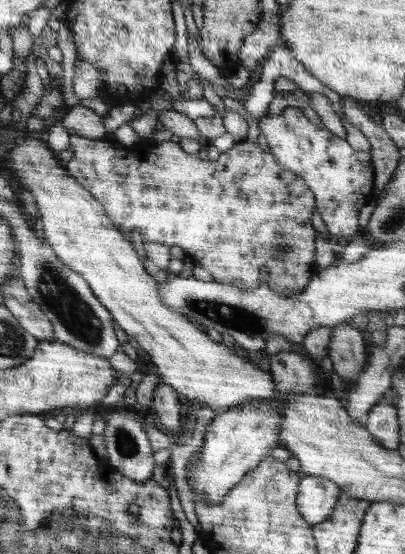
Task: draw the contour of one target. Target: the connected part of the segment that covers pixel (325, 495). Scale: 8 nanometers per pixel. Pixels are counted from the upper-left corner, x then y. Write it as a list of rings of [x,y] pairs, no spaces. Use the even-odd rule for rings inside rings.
[[[307,475],[300,480],[297,490],[297,510],[314,526],[331,516],[340,496],[340,487],[335,482]]]

